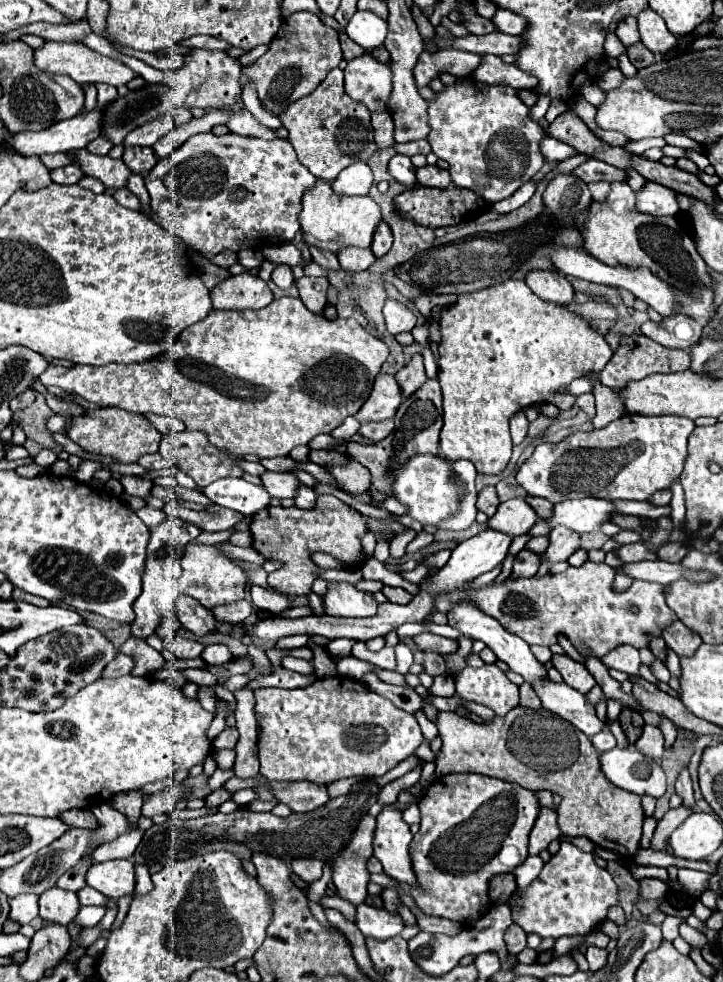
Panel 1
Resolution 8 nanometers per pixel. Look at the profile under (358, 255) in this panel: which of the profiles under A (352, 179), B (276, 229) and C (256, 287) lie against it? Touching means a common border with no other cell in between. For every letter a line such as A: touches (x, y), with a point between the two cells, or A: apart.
A: apart
B: apart
C: apart

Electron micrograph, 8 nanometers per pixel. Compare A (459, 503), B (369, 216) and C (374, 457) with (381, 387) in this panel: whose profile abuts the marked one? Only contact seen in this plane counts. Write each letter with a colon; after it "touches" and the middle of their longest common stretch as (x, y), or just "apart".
A: apart
B: apart
C: touches (397, 407)

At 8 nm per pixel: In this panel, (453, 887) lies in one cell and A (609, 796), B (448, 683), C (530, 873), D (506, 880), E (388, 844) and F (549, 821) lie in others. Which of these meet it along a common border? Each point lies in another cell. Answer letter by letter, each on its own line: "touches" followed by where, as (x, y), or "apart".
A: touches (488, 776)
B: apart
C: touches (520, 864)
D: touches (490, 882)
E: touches (411, 866)
F: touches (530, 831)

